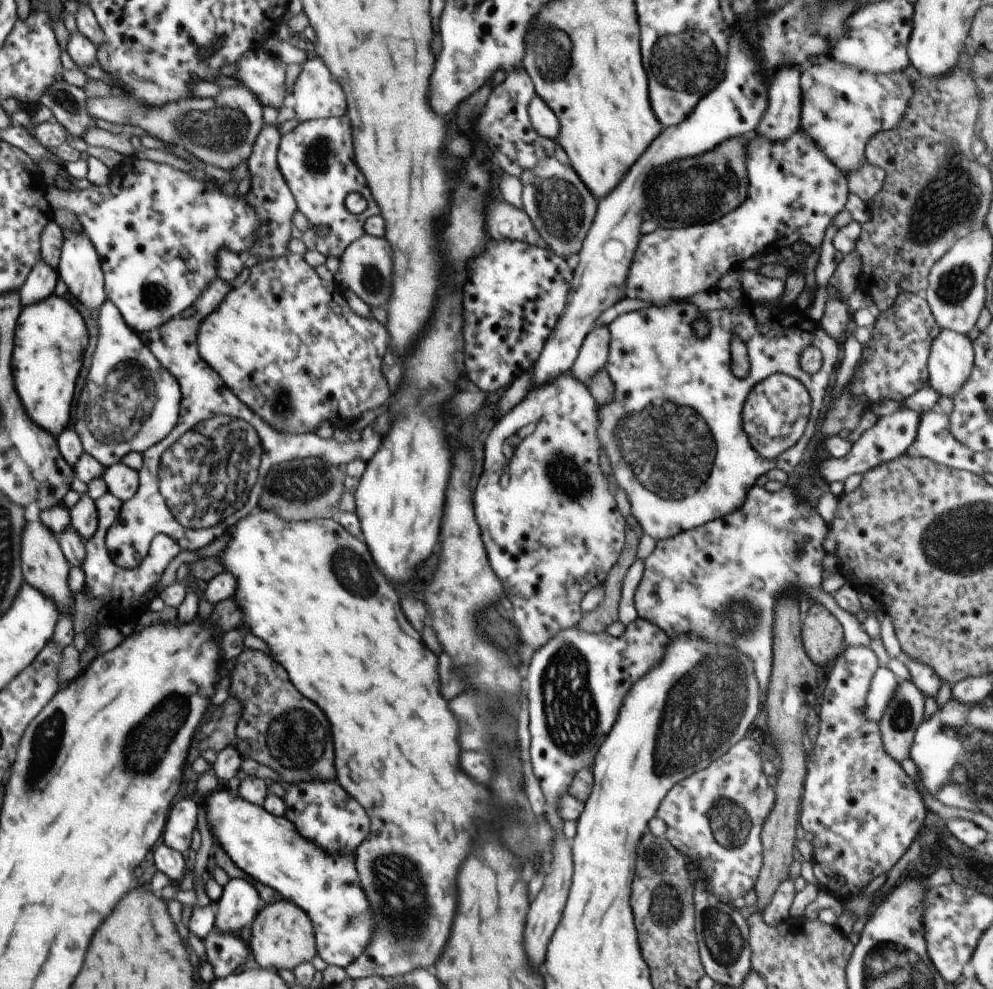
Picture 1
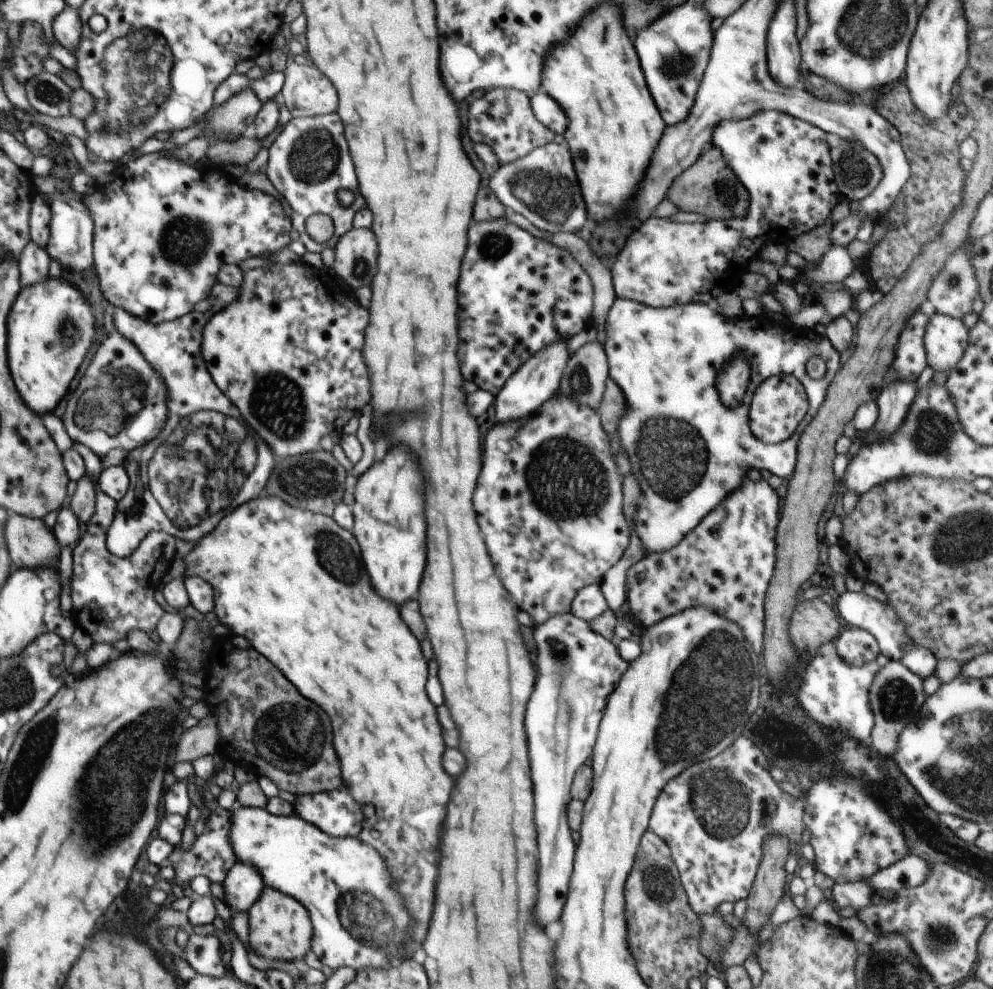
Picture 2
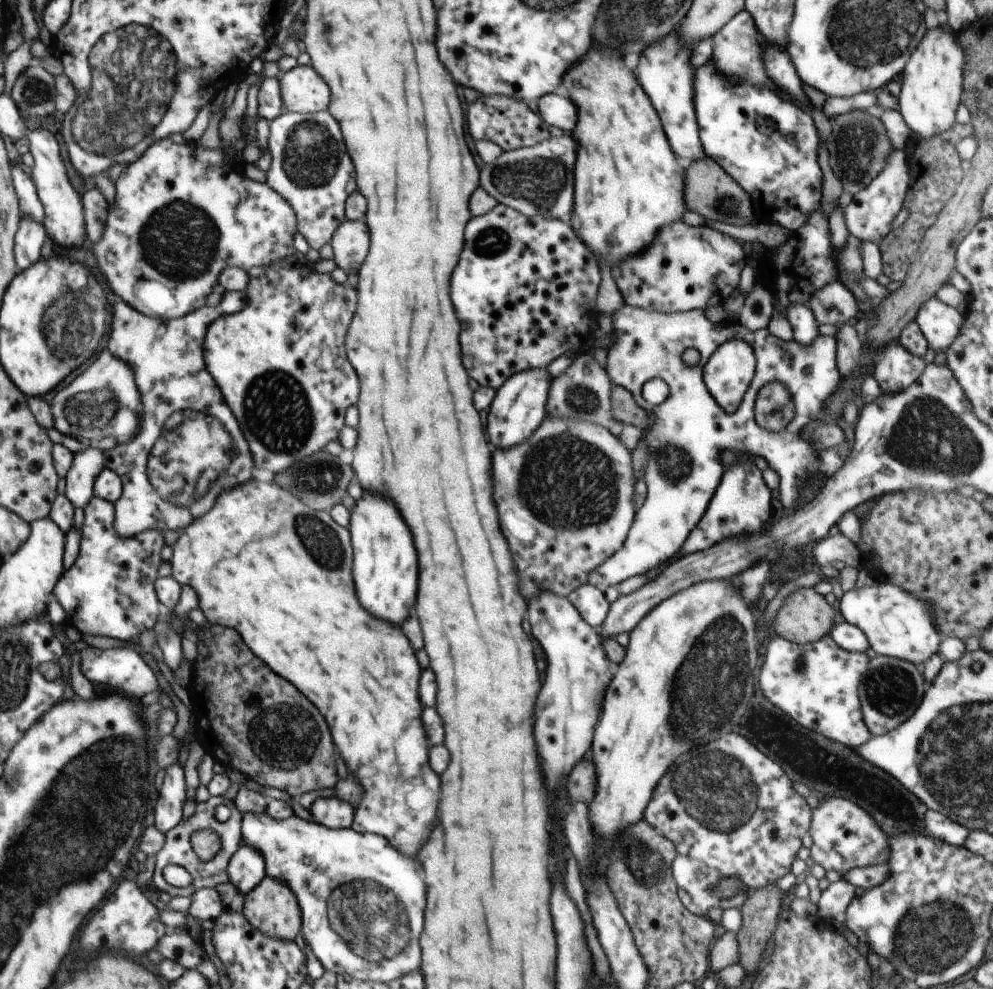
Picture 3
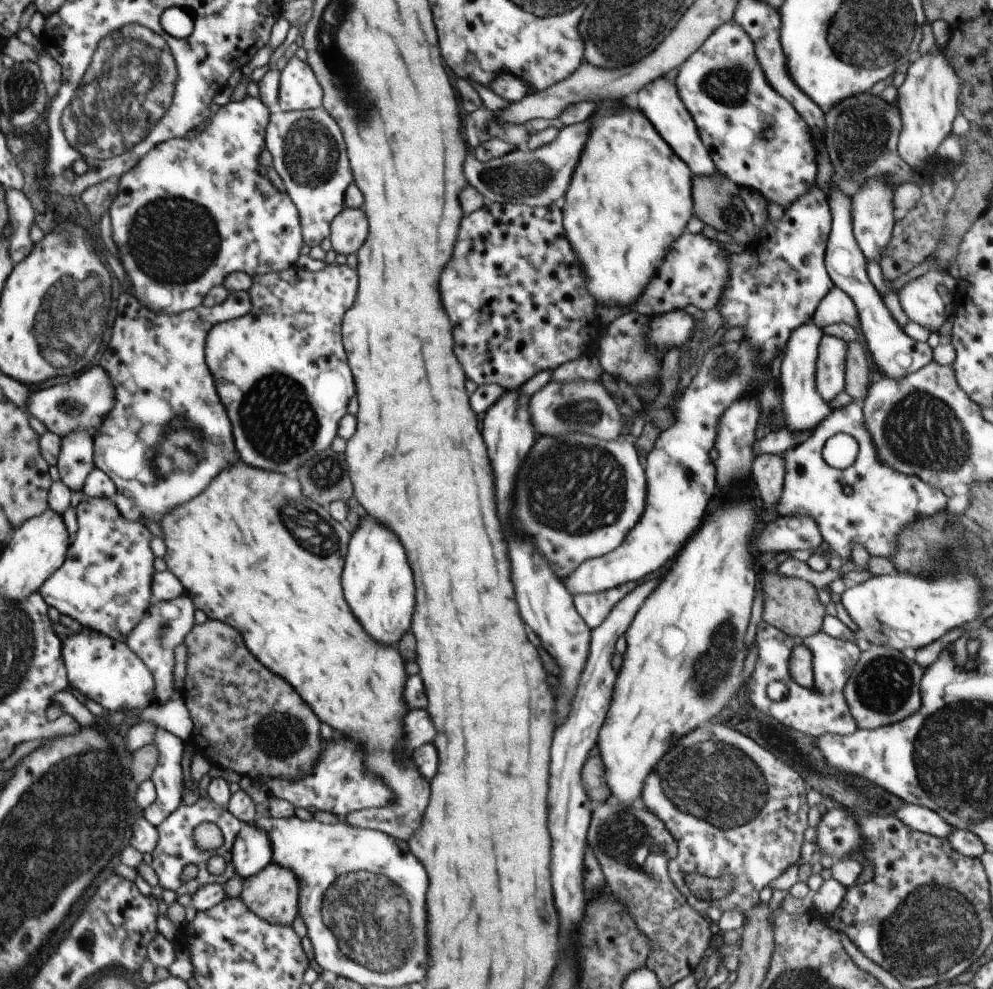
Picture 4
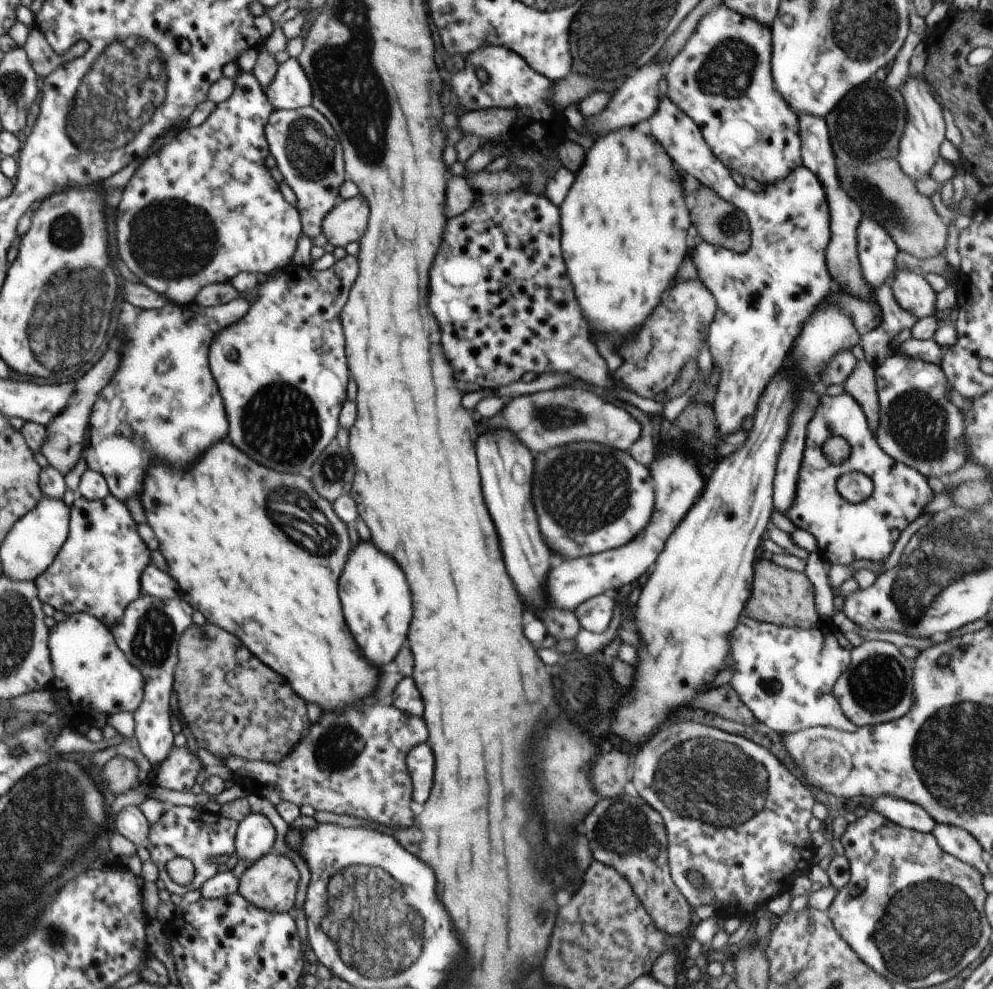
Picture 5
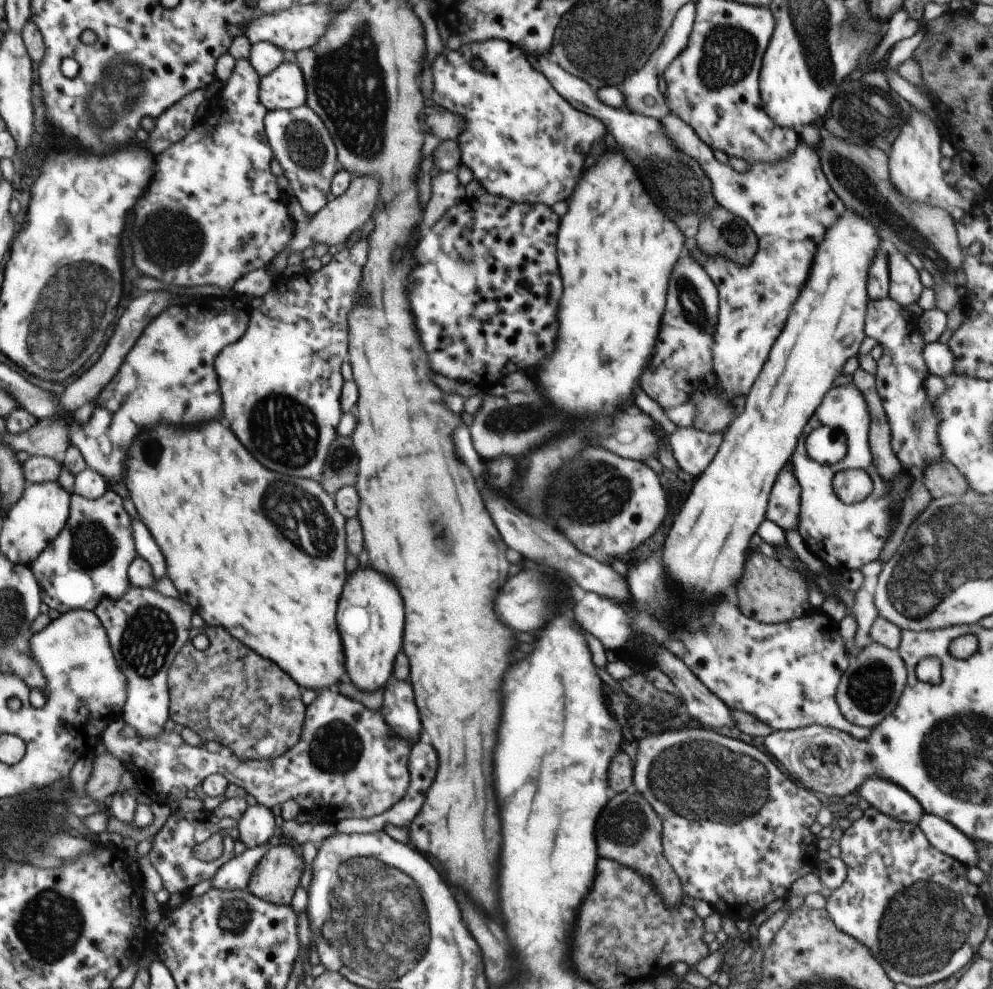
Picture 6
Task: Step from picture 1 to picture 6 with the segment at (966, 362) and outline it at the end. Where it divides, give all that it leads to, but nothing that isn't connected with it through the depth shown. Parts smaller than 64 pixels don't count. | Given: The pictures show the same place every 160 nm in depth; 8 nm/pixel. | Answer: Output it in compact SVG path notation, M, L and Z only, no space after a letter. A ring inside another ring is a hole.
M904 250L901 254L889 256L889 297L899 305L908 307L919 301L925 287L920 281L918 271L905 257Z

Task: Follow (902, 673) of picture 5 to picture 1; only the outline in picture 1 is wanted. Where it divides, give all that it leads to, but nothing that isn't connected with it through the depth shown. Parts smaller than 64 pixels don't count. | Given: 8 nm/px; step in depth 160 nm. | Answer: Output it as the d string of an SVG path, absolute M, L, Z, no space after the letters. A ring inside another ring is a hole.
M900 680L900 686L889 702L888 708L885 708L882 718L879 720L879 729L886 752L899 763L905 758L910 757L910 749L914 742L917 728L925 720L924 701L925 696L912 681Z

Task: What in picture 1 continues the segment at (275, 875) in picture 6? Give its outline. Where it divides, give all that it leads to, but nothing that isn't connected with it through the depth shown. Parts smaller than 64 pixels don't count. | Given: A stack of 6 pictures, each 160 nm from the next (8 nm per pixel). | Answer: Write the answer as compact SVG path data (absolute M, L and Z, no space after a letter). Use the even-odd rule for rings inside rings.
M292 901L262 904L251 926L249 946L254 964L265 969L294 970L299 964L311 962L317 955L315 932L310 917Z

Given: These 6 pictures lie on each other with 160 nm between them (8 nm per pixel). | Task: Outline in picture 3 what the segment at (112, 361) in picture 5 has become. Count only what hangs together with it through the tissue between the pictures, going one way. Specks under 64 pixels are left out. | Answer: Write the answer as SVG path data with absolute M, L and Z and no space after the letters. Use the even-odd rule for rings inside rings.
M90 447L74 455L72 466L65 478L65 495L76 509L83 510L95 496L95 480L105 467L104 453L101 450Z

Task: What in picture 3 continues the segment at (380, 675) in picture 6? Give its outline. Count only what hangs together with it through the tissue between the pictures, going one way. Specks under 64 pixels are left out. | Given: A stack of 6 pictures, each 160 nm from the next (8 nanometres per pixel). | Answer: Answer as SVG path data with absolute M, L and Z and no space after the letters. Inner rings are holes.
M364 492L352 510L349 533L353 546L354 584L360 604L380 620L402 624L416 602L418 590L418 558L410 528L388 498Z

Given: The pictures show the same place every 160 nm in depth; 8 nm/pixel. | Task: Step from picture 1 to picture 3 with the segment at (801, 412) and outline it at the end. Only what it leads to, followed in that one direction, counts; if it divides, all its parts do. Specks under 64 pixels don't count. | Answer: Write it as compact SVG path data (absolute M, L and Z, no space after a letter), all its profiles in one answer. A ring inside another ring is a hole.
M772 381L758 391L754 418L760 428L776 432L792 422L795 404L788 390L783 382Z

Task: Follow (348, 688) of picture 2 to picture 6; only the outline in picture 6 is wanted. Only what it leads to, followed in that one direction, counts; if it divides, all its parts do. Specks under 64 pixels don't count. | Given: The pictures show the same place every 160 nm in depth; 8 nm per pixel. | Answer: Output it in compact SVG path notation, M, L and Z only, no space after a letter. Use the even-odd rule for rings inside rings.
M212 420L208 424L202 424L200 428L158 426L154 430L148 430L144 434L144 438L140 438L140 440L136 440L136 444L132 444L132 452L128 454L128 472L126 472L123 482L126 482L126 486L128 486L128 492L130 492L130 498L139 514L139 520L146 524L146 528L150 530L150 534L154 536L156 544L160 546L160 550L166 558L170 580L178 588L180 598L185 603L192 604L192 608L195 608L196 614L200 614L205 620L206 625L225 628L236 640L265 659L275 662L302 689L311 688L315 692L322 689L333 690L336 689L341 679L343 681L347 679L342 640L338 638L338 628L336 628L336 606L338 606L338 600L348 575L346 567L344 567L347 556L346 518L334 506L335 498L326 493L318 481L280 476L280 474L264 468L238 442L238 438L232 434L232 430L228 426L224 426L218 420Z

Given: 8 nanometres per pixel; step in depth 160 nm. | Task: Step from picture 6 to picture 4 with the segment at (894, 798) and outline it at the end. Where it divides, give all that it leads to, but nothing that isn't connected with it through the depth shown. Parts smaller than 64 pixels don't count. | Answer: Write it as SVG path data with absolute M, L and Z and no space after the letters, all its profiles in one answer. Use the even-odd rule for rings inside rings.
M912 803L903 804L897 809L894 816L898 817L906 826L935 837L947 838L955 830L937 812Z

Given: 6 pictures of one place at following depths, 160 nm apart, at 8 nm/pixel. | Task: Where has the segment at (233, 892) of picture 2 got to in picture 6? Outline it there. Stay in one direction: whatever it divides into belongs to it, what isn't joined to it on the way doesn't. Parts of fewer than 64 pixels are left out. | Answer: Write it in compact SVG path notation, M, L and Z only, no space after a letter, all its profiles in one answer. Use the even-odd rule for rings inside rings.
M260 803L246 809L237 822L237 828L240 834L238 840L242 841L248 849L264 845L274 834L277 834L272 810Z

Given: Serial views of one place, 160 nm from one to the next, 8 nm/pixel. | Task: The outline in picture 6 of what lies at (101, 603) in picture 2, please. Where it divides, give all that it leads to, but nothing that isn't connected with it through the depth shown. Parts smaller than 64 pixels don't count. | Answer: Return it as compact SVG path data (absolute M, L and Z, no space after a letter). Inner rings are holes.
M109 488L97 499L72 493L70 511L67 526L29 566L43 589L43 601L61 614L74 611L74 608L94 611L104 599L117 601L123 597L132 587L130 566L138 558L133 522L114 489Z

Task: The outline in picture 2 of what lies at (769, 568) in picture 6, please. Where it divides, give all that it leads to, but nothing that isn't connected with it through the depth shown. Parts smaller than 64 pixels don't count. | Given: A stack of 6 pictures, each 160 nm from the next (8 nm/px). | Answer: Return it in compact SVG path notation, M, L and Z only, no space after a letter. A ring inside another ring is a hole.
M819 597L798 602L791 616L789 635L798 652L818 650L840 636L840 616Z

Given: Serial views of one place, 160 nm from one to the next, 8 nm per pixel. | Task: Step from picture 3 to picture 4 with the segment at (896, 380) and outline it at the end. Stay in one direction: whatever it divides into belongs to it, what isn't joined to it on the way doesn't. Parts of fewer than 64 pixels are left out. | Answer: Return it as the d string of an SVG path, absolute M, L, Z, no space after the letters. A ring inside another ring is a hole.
M835 184L833 192L828 195L832 226L825 252L825 265L831 281L840 287L854 301L859 314L859 326L868 348L868 356L883 377L901 379L910 373L924 368L933 361L932 351L928 343L912 340L896 324L891 312L884 304L883 296L870 282L867 275L867 258L864 256L856 240L852 217L851 197L845 195Z

